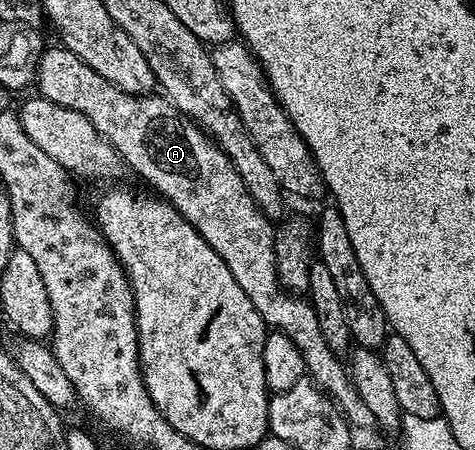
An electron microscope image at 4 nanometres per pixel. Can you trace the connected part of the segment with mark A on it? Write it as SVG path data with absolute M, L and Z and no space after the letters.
M54 47L44 56L42 53L37 60L38 95L45 97L49 102L57 102L57 106L65 106L69 110L77 110L77 114L85 114L85 118L89 118L89 122L93 122L95 129L115 147L122 163L126 167L128 164L141 179L151 180L152 186L156 188L154 191L162 199L170 202L198 230L201 238L205 238L205 242L221 257L225 266L229 266L229 274L237 278L237 286L245 290L245 298L253 302L253 310L261 314L263 323L268 329L285 334L291 339L293 346L301 350L301 358L305 358L307 376L339 407L352 429L374 429L373 413L365 406L365 402L361 402L361 394L357 394L357 390L351 385L348 365L339 361L342 360L340 353L329 350L329 342L325 342L325 334L321 334L321 325L317 322L317 314L313 314L311 301L280 287L275 253L276 227L271 226L272 221L264 216L262 210L253 202L233 162L229 162L227 155L215 145L199 125L194 124L187 116L182 116L166 95L129 94L113 86L113 82L101 78L101 74L93 70L93 66L81 62L81 58L77 58L77 54L73 54L68 48Z

